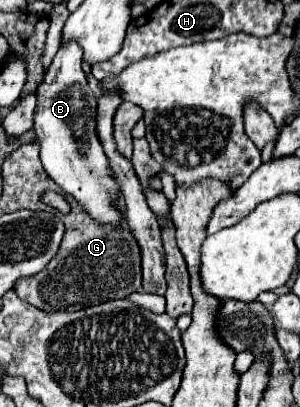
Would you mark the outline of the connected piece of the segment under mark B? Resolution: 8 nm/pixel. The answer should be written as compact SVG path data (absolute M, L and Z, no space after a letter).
M65 41L61 43L57 55L53 57L53 63L47 67L45 71L45 79L37 89L37 109L35 109L35 135L37 135L37 143L41 145L41 163L45 167L45 171L49 173L49 177L69 195L73 195L81 207L97 221L101 223L119 223L121 219L121 211L113 205L113 201L121 201L123 205L123 197L121 191L117 187L117 183L111 177L111 171L107 167L107 157L103 153L103 145L97 139L97 129L95 129L95 113L97 113L97 99L85 79L85 73L81 69L81 47L77 45L77 41Z

